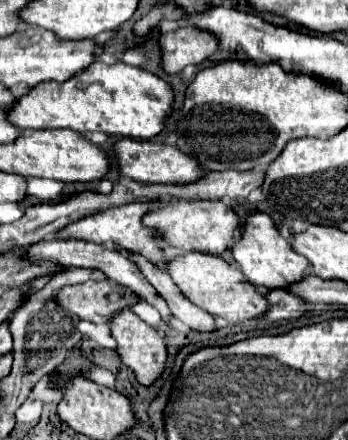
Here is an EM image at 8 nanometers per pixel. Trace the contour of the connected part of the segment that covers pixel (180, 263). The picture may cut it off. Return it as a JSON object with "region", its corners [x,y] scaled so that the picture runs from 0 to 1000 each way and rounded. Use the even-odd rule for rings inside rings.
{"region":[[[540,575],[540,580],[506,580],[483,589],[477,616],[489,620],[494,639],[517,652],[517,661],[575,702],[649,725],[655,734],[690,734],[707,725],[736,725],[747,720],[764,702],[770,689],[764,680],[730,657],[713,634],[678,611],[661,607],[638,584],[626,580],[592,580],[592,575]]]}

